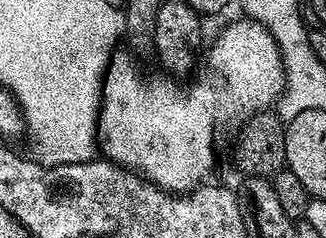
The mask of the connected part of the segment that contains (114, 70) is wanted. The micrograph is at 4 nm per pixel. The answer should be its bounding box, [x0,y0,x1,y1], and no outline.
[97,17,285,193]

